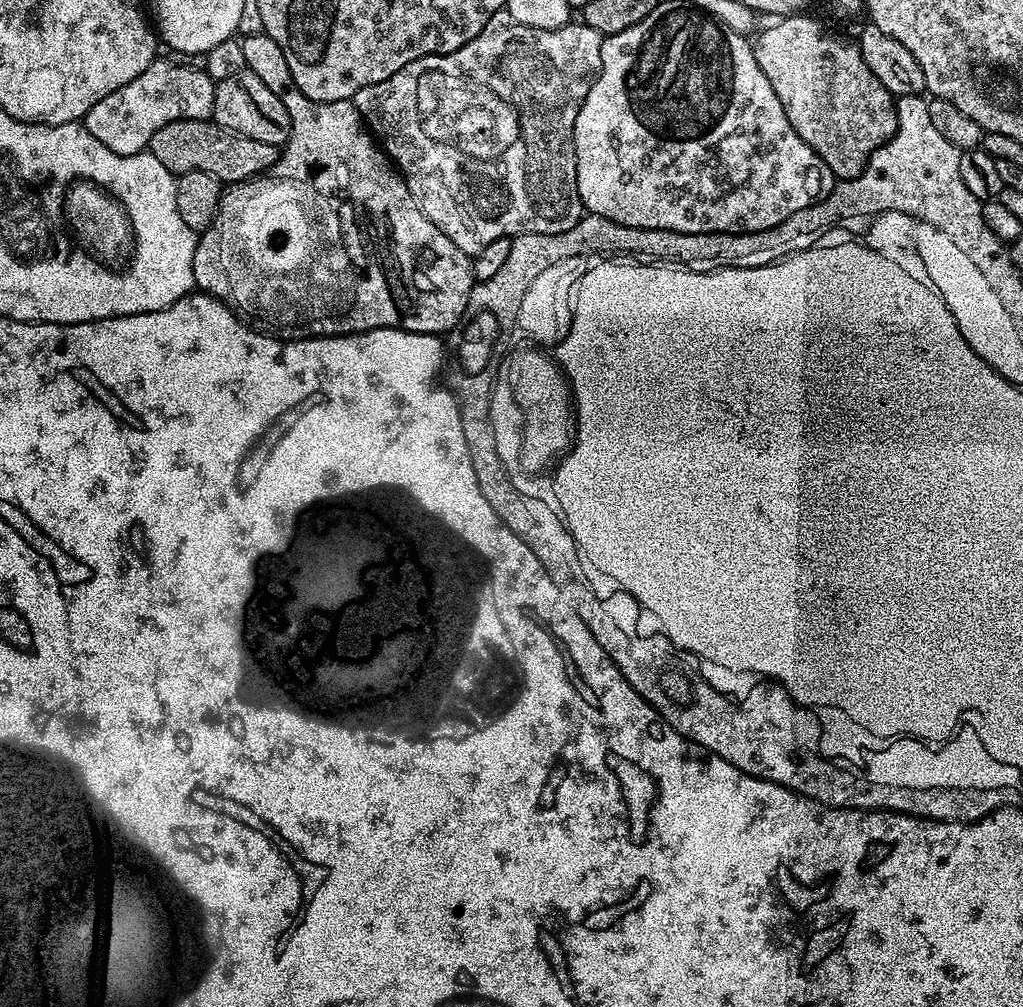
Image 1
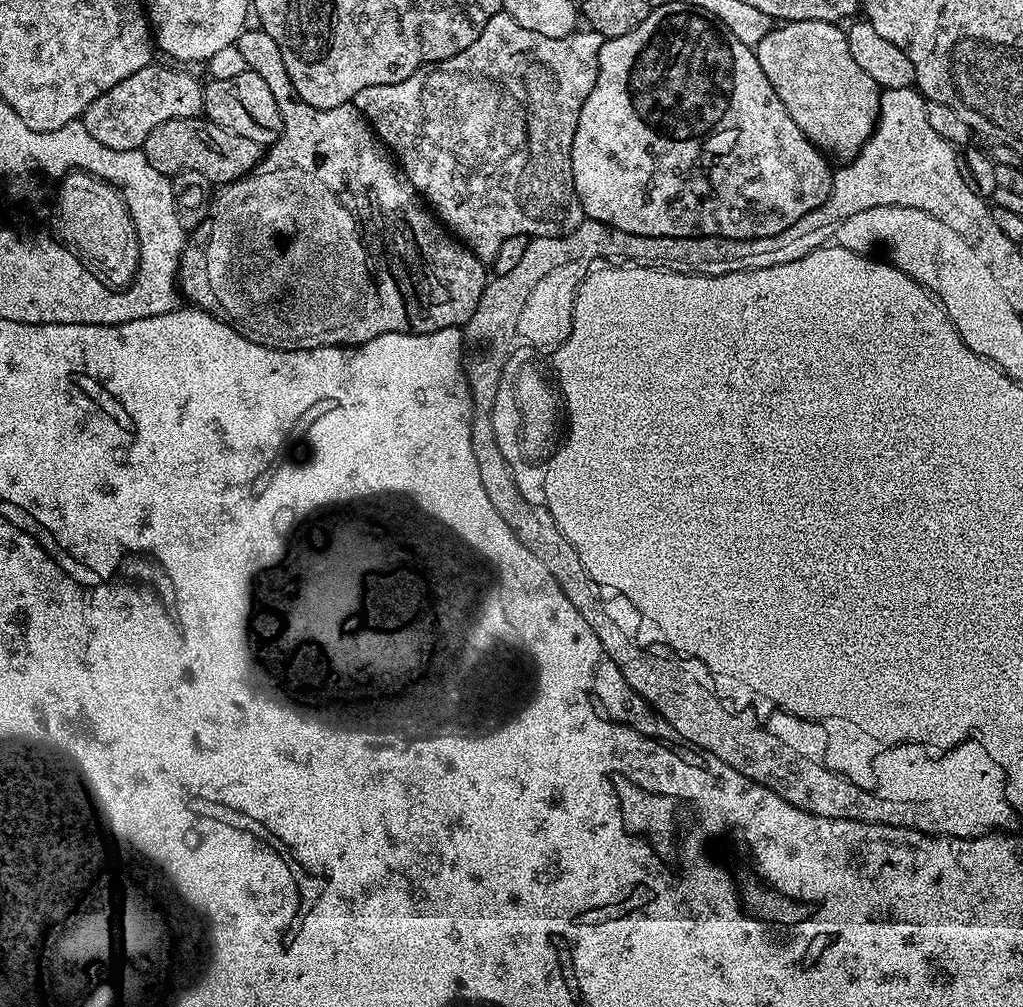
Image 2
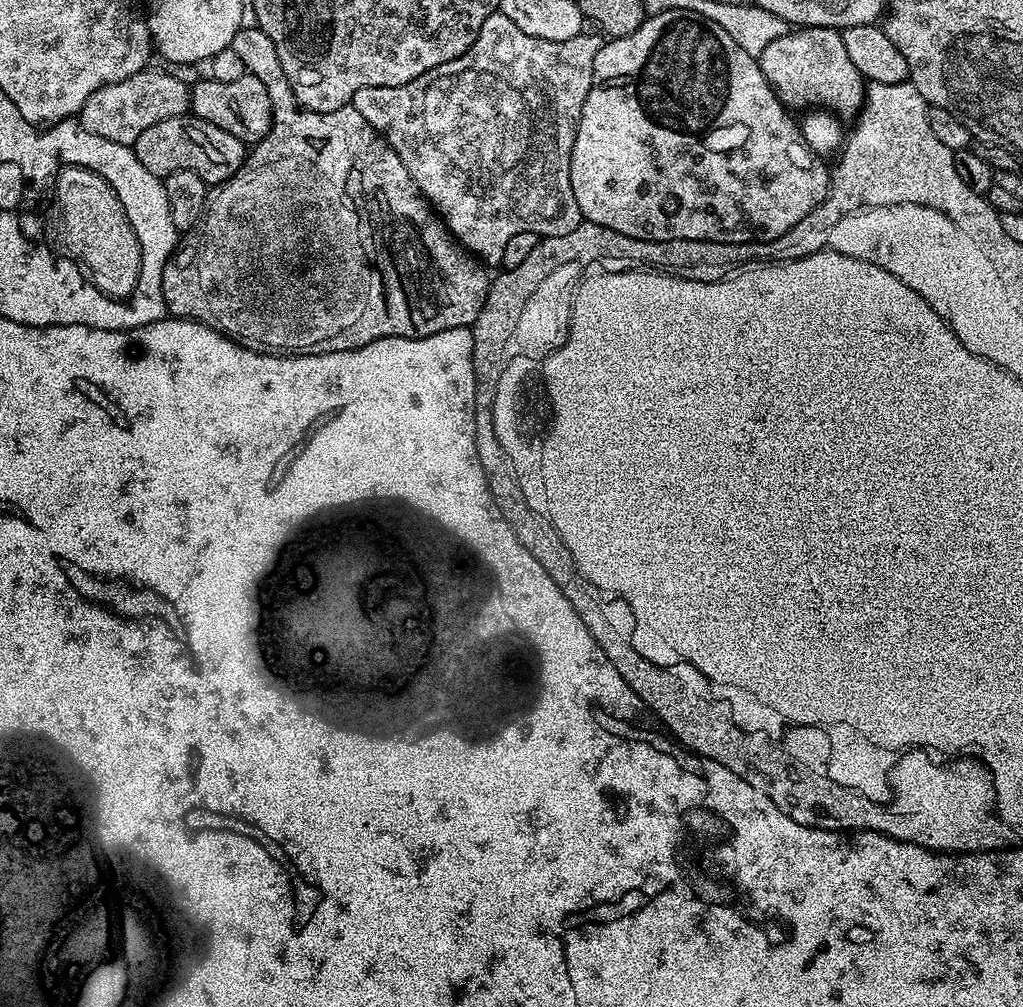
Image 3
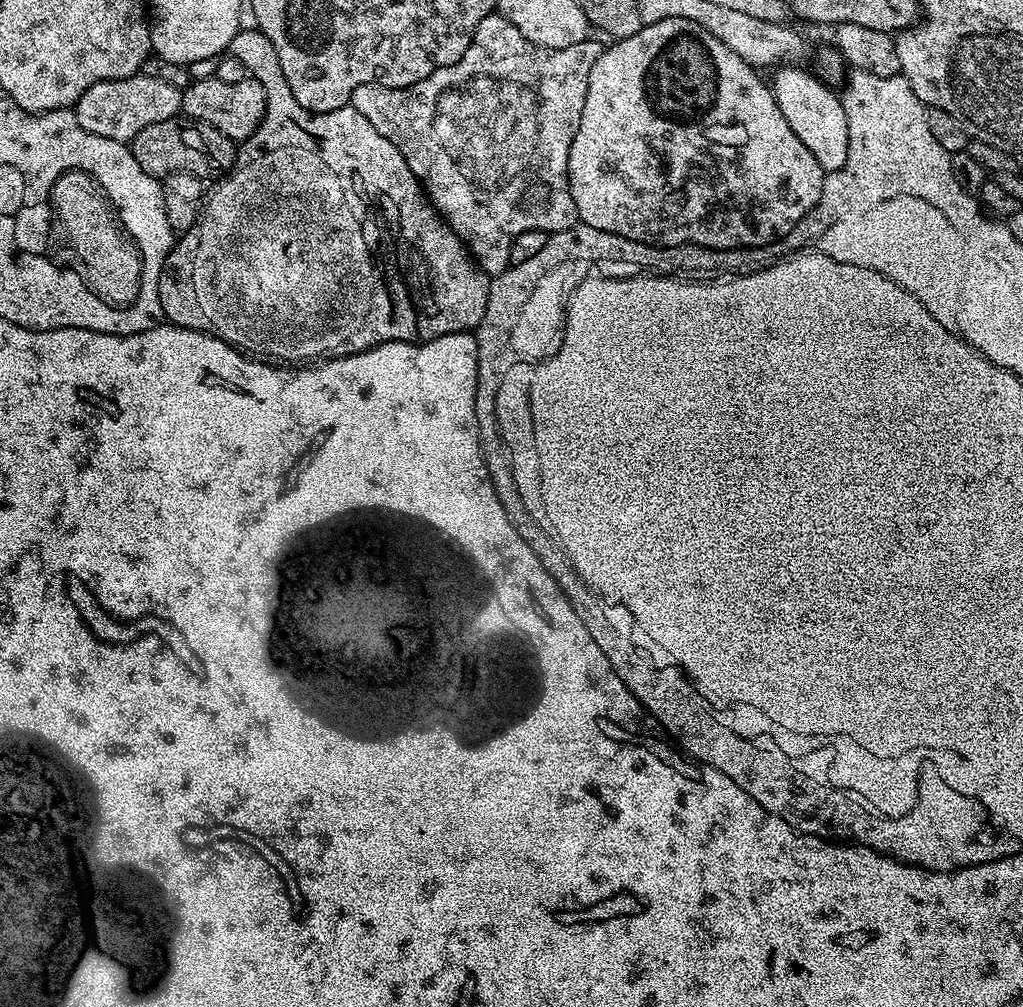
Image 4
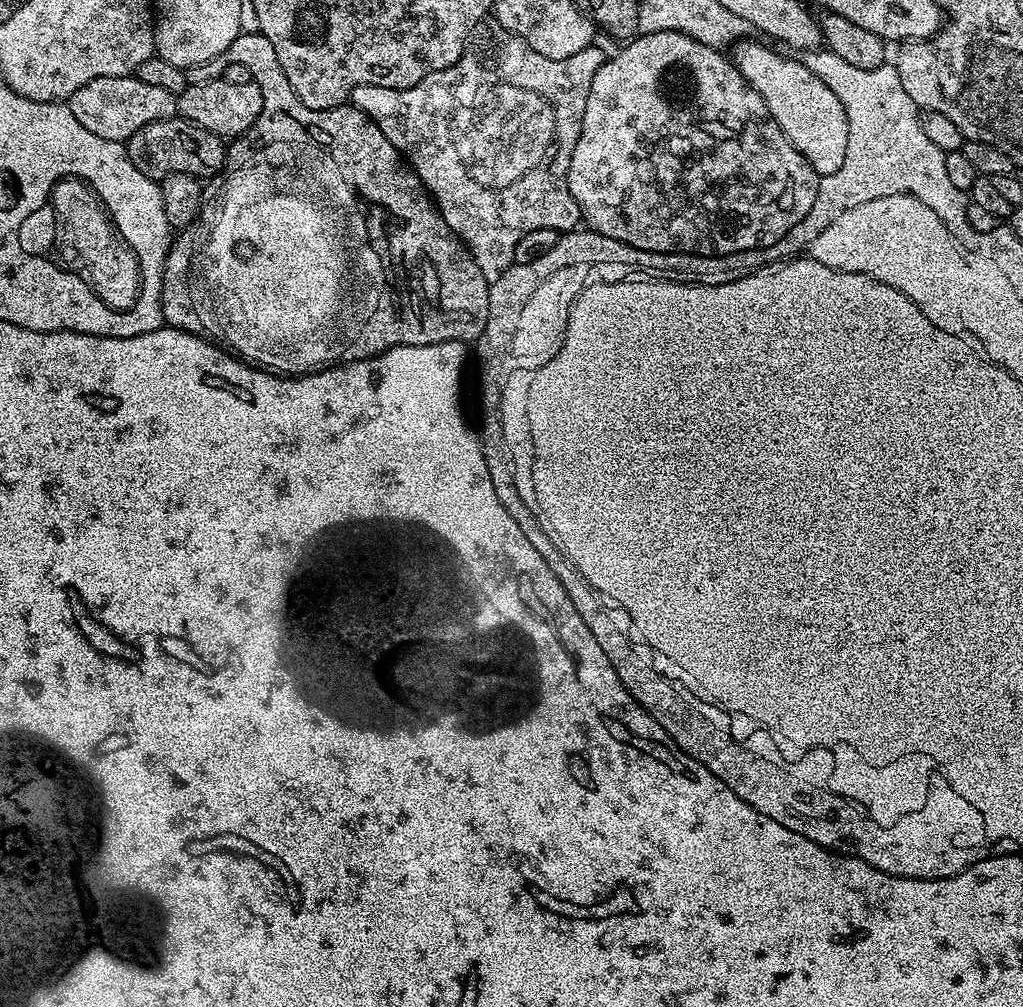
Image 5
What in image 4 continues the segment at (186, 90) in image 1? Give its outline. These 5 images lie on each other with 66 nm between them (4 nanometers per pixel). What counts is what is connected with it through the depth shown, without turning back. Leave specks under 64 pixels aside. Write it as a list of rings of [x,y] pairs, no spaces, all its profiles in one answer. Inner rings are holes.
[[[137,74],[90,86],[90,90],[76,100],[74,111],[82,130],[90,130],[90,134],[99,134],[102,138],[131,142],[138,130],[146,130],[146,126],[154,126],[154,122],[177,119],[181,115],[180,94],[181,89],[170,86],[170,82],[162,82],[162,78]]]

